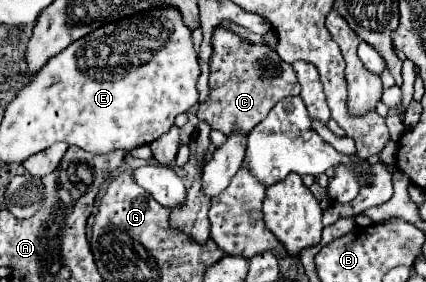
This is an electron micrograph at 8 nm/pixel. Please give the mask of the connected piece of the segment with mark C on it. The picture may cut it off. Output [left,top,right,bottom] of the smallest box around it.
[197,26,299,134]

